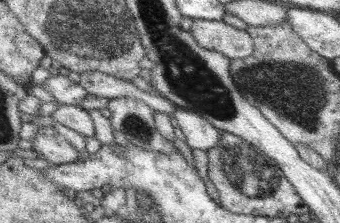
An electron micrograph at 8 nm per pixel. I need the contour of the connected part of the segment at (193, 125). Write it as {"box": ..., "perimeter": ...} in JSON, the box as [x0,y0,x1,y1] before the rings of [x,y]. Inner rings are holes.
{"box":[174,109,221,152],"perimeter":[[[177,109],[174,111],[174,119],[184,133],[184,141],[191,149],[202,149],[207,152],[218,143],[221,132],[212,123],[193,111]]]}

